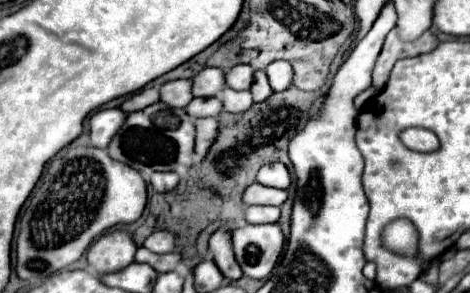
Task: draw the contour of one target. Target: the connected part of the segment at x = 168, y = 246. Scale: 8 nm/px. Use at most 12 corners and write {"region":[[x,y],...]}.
{"region":[[155,231],[143,247],[153,253],[173,253],[177,235]]}

